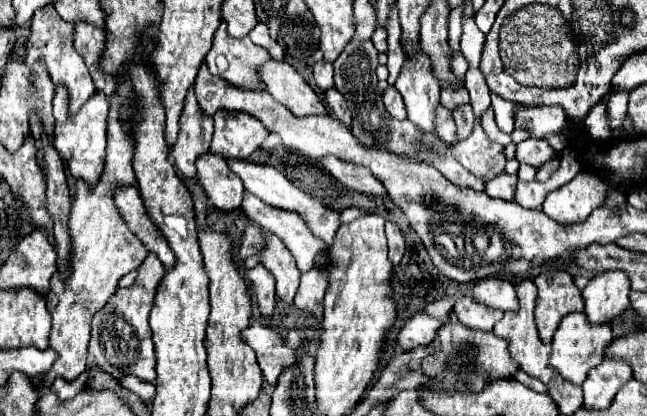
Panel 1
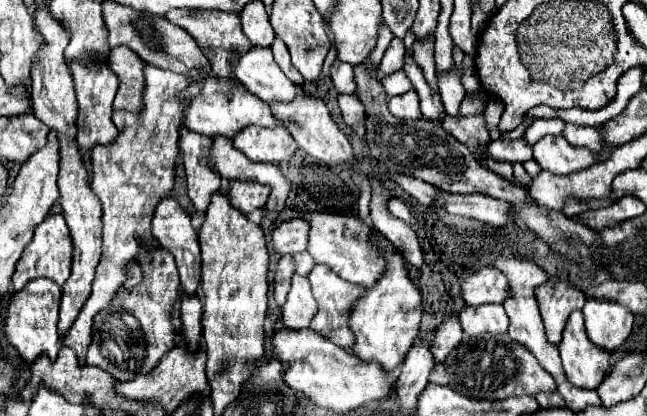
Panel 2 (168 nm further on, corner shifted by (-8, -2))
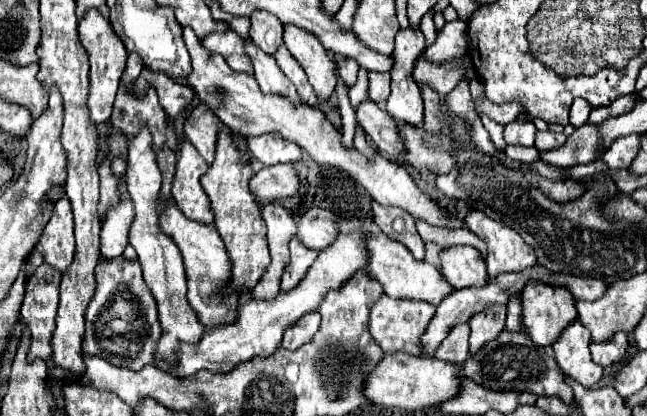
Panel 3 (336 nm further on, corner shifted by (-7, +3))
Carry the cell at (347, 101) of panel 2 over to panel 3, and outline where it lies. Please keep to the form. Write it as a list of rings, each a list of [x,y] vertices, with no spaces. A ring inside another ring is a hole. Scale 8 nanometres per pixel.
[[[364,100],[356,108],[356,120],[364,128],[364,134],[376,144],[380,152],[384,152],[390,158],[398,158],[404,152],[402,138],[398,134],[396,120],[382,110],[376,102]]]

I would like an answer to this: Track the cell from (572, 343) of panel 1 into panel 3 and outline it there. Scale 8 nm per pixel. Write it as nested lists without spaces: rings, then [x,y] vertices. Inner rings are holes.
[[[574,320],[552,346],[558,366],[584,388],[592,388],[602,378],[602,366],[590,358],[590,330]]]

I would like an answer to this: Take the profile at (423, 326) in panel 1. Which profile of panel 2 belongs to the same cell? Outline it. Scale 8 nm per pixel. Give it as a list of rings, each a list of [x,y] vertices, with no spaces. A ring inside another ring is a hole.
[[[457,317],[443,321],[435,331],[435,341],[431,347],[435,359],[439,363],[445,361],[447,355],[461,345],[461,339],[463,339],[463,331],[461,331],[461,323],[457,323]]]

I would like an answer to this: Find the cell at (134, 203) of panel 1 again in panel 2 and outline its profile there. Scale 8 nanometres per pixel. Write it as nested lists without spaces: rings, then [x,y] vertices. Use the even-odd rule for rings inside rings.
[[[163,199],[153,215],[153,237],[159,241],[159,245],[163,249],[167,249],[173,257],[175,263],[179,267],[179,275],[181,275],[181,283],[185,293],[195,295],[199,281],[201,281],[201,249],[199,249],[199,237],[195,227],[191,225],[191,217],[187,211],[183,211],[179,207],[179,203],[175,199]]]

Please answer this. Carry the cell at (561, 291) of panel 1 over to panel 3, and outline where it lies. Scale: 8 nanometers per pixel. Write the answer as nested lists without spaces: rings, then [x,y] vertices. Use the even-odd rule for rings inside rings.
[[[528,282],[522,290],[524,294],[524,326],[528,330],[528,336],[532,338],[532,342],[536,342],[538,346],[552,346],[558,336],[562,334],[562,330],[574,322],[576,314],[576,300],[572,296],[572,292],[568,292],[568,288],[562,286],[550,286],[544,282]]]

